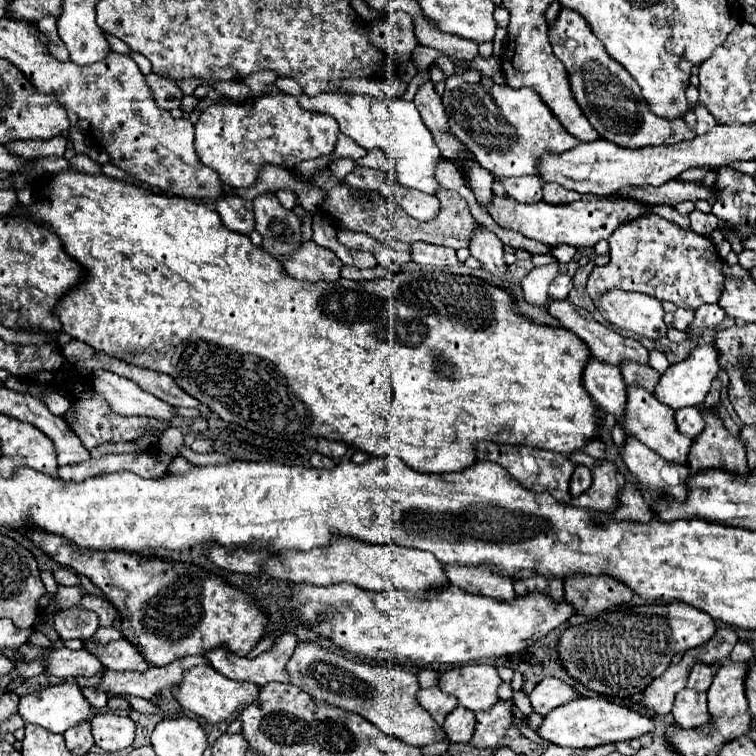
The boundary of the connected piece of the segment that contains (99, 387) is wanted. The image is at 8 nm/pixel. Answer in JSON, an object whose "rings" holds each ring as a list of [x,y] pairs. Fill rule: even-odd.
{"rings":[[[97,369],[95,381],[91,385],[93,385],[93,391],[99,393],[117,415],[123,415],[123,417],[149,415],[149,417],[161,417],[165,421],[173,417],[169,403],[143,391],[135,381],[127,377],[115,375],[105,369]]]}

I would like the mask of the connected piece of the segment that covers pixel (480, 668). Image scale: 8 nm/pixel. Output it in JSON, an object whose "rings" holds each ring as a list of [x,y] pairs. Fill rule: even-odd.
{"rings":[[[485,663],[441,671],[439,687],[459,699],[471,711],[489,711],[499,701],[497,689],[503,683],[497,669]]]}

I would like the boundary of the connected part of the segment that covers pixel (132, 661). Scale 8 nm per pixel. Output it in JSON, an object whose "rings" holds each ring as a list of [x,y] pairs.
{"rings":[[[125,639],[119,641],[111,641],[105,647],[93,645],[89,643],[91,653],[97,655],[97,659],[113,671],[137,671],[137,673],[145,673],[147,671],[147,661],[141,657],[141,653]]]}

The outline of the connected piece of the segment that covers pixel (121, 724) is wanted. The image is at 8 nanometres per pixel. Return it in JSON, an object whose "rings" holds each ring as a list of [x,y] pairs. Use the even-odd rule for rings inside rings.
{"rings":[[[113,711],[97,713],[91,717],[95,745],[107,753],[127,749],[135,739],[135,723],[127,715],[117,715]]]}

